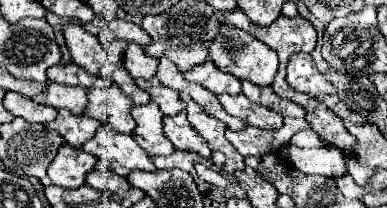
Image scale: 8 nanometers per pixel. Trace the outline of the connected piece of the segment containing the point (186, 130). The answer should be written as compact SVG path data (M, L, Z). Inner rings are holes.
M185 111L179 113L179 115L173 115L173 117L163 117L163 129L165 129L165 135L169 137L169 141L175 145L175 149L183 151L193 151L193 153L199 153L203 157L211 157L211 149L209 145L205 143L205 139L189 125L187 121L187 115Z

